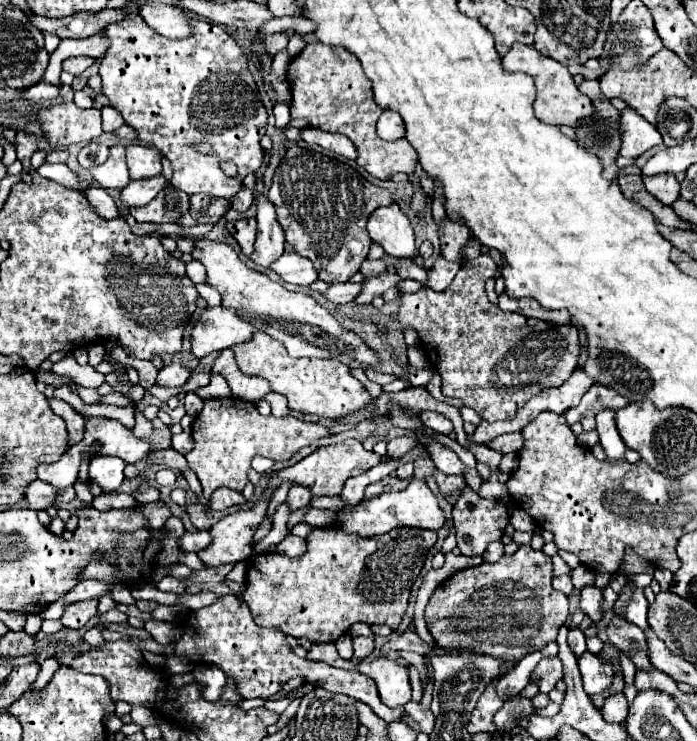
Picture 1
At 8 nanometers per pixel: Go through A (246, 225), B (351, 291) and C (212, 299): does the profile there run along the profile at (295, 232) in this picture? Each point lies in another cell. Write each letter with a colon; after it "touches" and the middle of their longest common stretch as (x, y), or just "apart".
A: apart
B: touches (339, 283)
C: apart

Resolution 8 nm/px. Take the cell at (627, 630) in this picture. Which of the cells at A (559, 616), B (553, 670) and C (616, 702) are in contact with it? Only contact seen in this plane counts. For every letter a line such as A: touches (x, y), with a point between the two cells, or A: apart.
A: apart
B: apart
C: apart

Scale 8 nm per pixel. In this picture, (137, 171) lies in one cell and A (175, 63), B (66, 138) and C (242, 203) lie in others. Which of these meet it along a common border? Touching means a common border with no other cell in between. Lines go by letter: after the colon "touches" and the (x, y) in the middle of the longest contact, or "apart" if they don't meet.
A: touches (149, 145)
B: apart
C: apart

